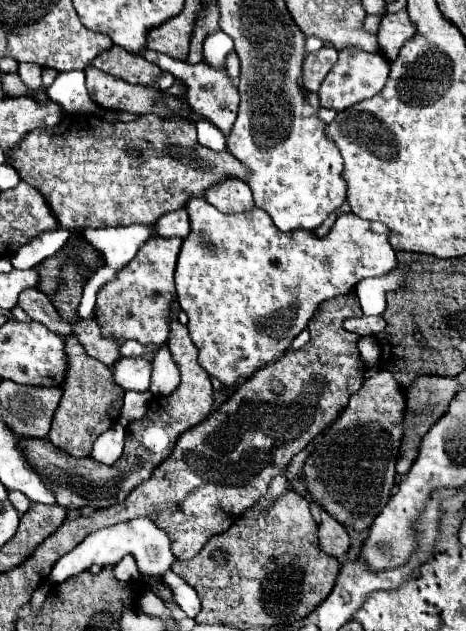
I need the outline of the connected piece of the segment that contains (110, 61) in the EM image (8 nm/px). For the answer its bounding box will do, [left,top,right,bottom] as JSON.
[93,46,161,84]

